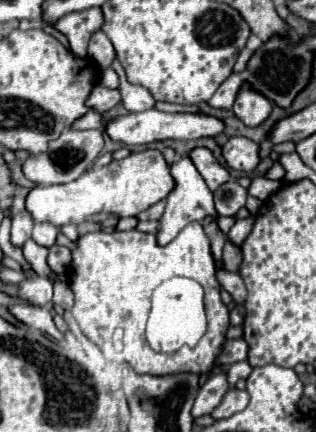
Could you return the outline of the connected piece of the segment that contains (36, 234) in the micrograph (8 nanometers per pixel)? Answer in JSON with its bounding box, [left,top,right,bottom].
[32,223,56,249]

